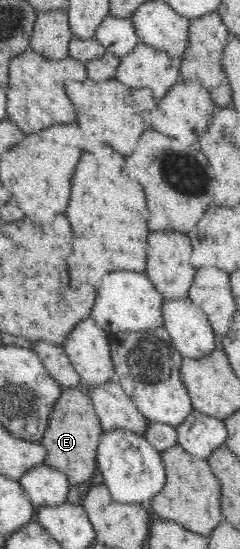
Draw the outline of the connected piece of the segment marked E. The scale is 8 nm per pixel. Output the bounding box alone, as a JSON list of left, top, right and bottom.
[41,387,102,485]

